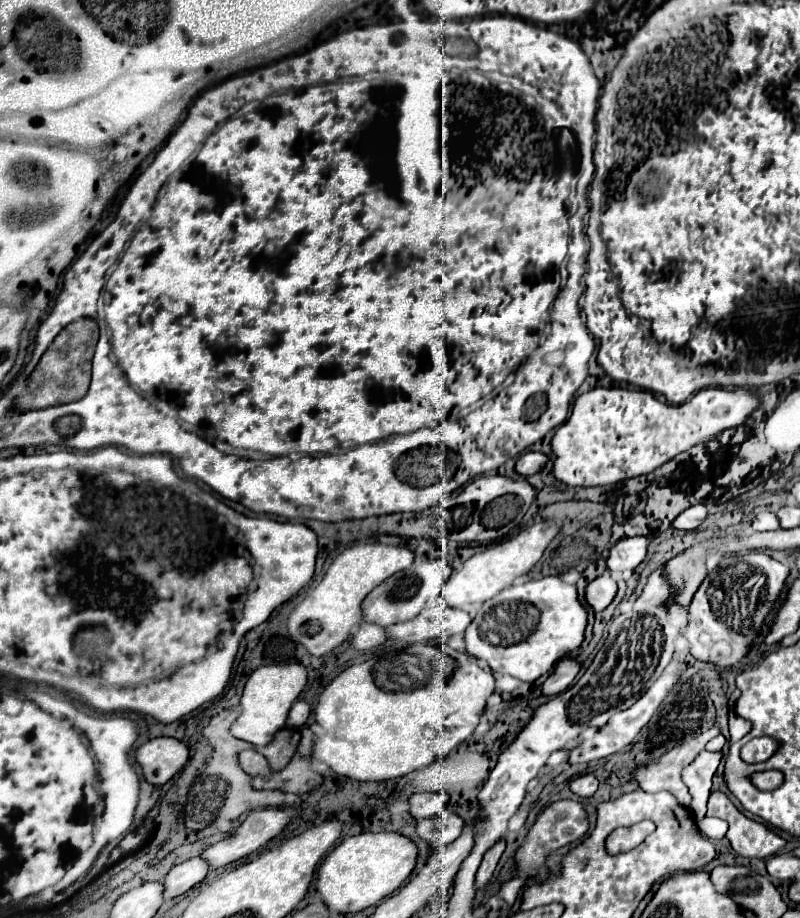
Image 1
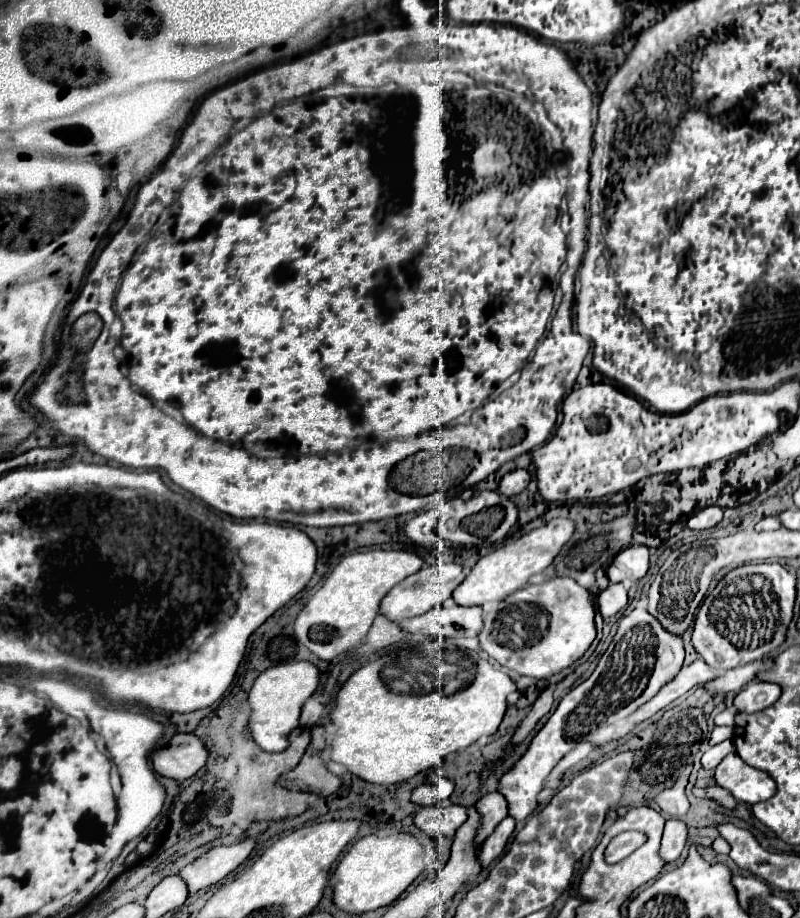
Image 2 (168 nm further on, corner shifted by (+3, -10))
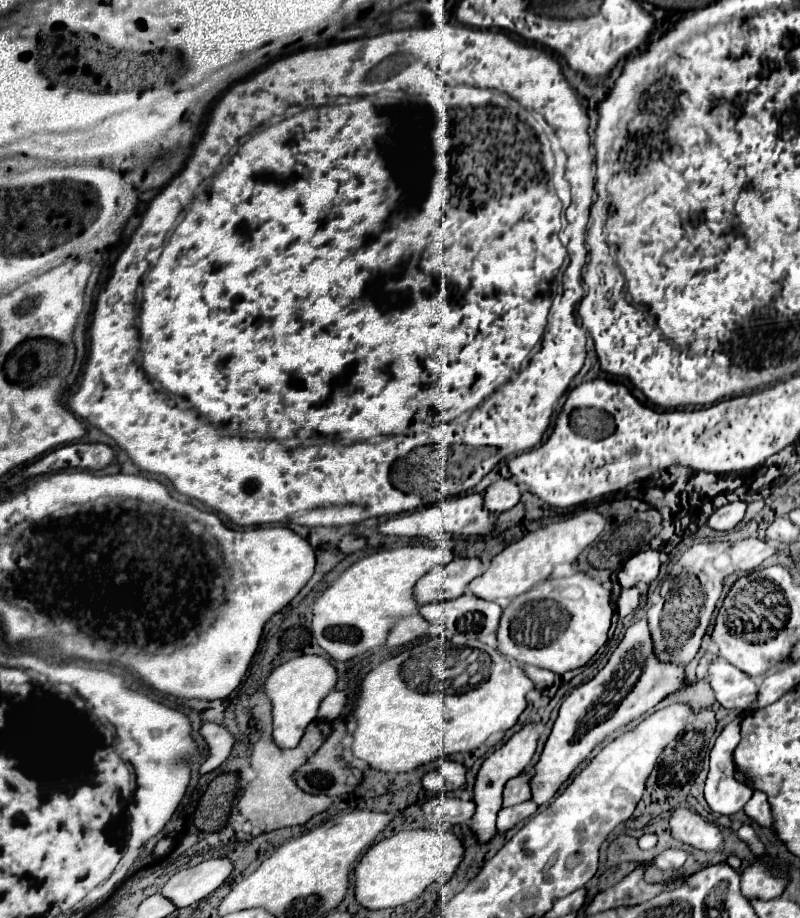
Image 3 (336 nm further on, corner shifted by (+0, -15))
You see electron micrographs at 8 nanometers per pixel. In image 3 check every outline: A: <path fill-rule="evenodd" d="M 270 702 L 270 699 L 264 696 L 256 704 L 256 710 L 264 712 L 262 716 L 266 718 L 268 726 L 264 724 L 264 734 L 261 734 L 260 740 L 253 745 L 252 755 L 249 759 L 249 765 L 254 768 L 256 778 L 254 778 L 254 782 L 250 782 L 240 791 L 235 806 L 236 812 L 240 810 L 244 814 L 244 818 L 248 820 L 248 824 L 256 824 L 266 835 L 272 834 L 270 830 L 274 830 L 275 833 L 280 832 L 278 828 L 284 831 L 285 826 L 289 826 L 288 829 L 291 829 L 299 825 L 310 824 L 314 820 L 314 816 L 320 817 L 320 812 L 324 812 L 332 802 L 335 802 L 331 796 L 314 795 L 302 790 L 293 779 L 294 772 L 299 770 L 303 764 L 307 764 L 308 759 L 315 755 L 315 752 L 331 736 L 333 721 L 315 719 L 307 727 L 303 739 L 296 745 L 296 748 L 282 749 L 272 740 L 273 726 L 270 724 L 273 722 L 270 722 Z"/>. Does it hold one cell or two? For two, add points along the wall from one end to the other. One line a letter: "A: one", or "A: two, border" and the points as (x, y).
A: one

